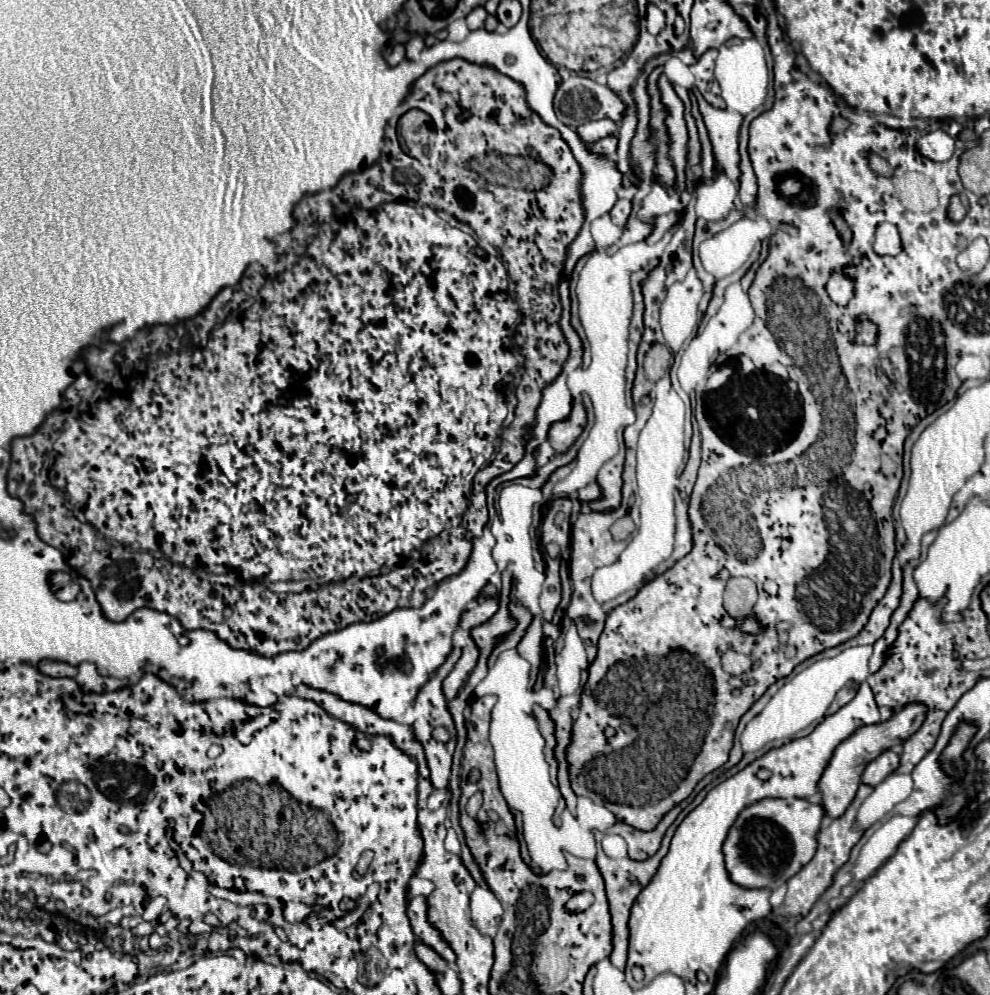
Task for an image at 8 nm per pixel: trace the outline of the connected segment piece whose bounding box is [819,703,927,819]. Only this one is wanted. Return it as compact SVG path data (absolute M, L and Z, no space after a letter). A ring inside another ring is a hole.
M909 703L905 707L901 707L899 711L895 711L891 715L891 719L875 723L875 725L865 725L859 727L851 737L847 737L833 753L833 759L829 763L829 767L825 769L821 781L819 781L819 791L823 793L823 807L827 811L829 817L837 819L845 813L845 809L849 807L849 803L853 801L857 787L861 783L861 773L863 769L875 759L879 757L883 751L893 749L895 745L905 743L925 721L925 713L927 713L927 705L923 703Z

